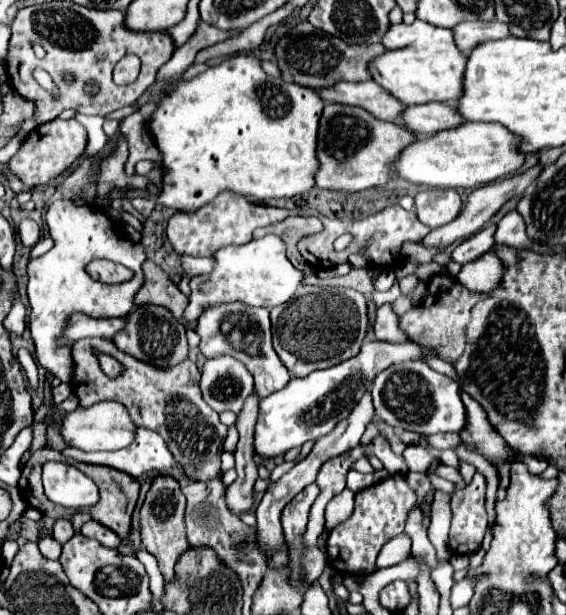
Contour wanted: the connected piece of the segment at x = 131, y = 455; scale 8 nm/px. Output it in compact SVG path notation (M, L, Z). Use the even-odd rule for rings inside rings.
M138 428L134 444L130 444L128 448L122 448L118 452L84 452L78 448L66 448L64 454L78 462L108 466L108 468L126 472L132 478L138 478L146 472L162 474L162 472L178 466L178 462L170 454L162 436L148 428Z

